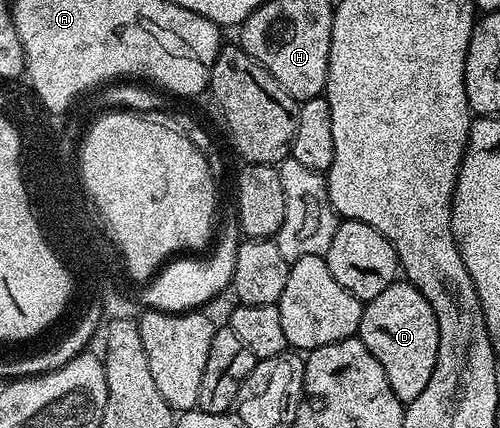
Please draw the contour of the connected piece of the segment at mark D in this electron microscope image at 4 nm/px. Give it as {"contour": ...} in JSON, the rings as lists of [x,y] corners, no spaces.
{"contour":[[[397,281],[386,289],[382,289],[382,293],[378,293],[378,297],[369,299],[363,304],[360,313],[358,338],[366,345],[366,349],[370,349],[370,353],[374,353],[374,357],[380,362],[386,373],[386,381],[390,381],[390,389],[394,389],[394,397],[398,397],[400,402],[405,405],[413,403],[418,397],[418,393],[422,393],[422,389],[426,389],[426,385],[430,385],[430,377],[434,373],[434,365],[438,357],[439,332],[434,309],[430,309],[426,297],[422,297],[418,288],[407,281]]]}

